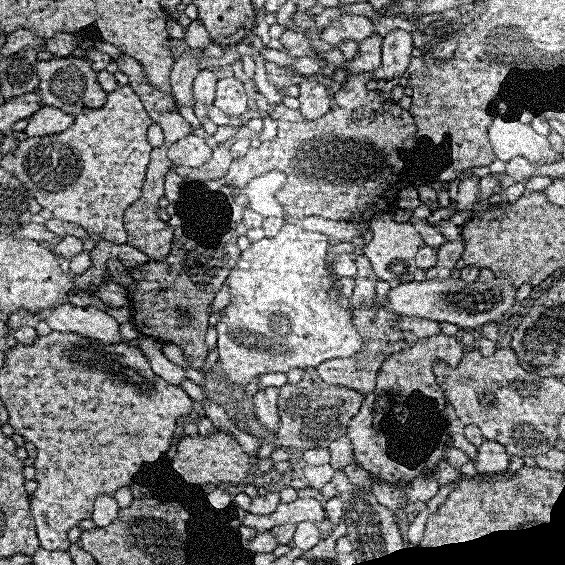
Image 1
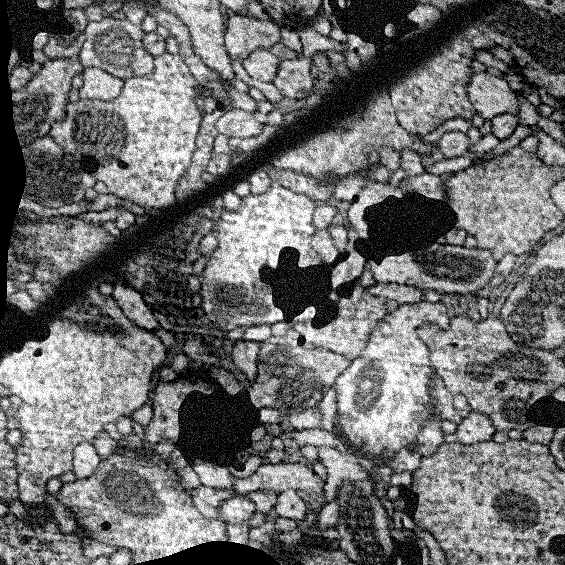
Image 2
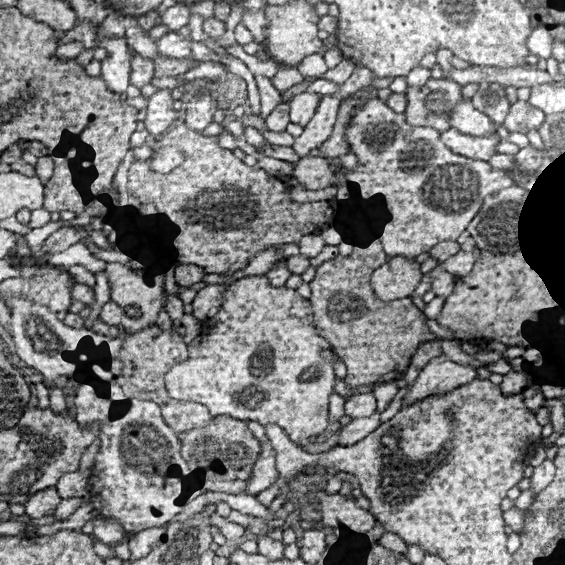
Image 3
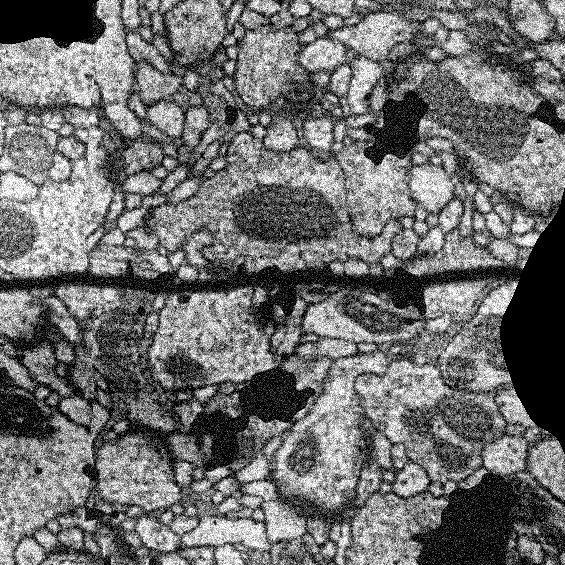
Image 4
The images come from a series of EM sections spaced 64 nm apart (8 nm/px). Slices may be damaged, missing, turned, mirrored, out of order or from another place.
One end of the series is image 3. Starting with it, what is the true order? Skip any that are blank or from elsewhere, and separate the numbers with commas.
3, 1, 2, 4

